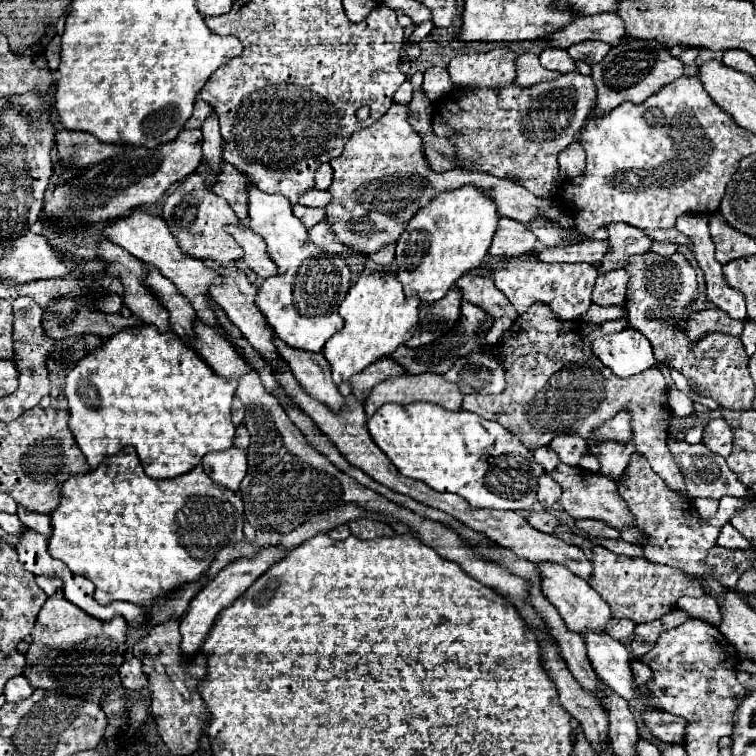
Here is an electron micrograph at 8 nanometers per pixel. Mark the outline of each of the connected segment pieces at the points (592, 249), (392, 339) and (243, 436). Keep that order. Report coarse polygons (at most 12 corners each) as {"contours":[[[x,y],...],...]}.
{"contours":[[[606,240],[540,248],[542,262],[596,264]],[[394,274],[360,276],[322,350],[334,382],[390,356],[420,298]],[[244,424],[236,428],[234,446],[250,446],[250,434]]]}

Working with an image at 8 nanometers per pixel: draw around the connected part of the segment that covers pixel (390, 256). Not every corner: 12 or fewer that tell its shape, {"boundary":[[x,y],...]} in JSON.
{"boundary":[[386,244],[384,250],[372,252],[376,264],[386,266],[394,260],[396,244]]}

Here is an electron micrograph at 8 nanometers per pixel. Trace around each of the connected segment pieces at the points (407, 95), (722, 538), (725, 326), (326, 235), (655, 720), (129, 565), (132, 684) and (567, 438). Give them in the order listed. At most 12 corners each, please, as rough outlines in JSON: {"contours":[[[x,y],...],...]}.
{"contours":[[[406,82],[392,96],[394,104],[408,104],[412,84]],[[732,524],[720,531],[717,545],[746,550],[750,542]],[[718,308],[690,312],[686,336],[692,344],[710,332],[740,336],[734,322]],[[326,222],[310,228],[310,240],[328,252],[350,254]],[[660,710],[642,720],[660,742],[682,742],[686,722]],[[132,446],[70,476],[50,556],[96,602],[148,608],[244,538],[202,466]],[[128,656],[120,666],[122,686],[134,692],[146,688],[138,658]],[[562,434],[550,448],[568,466],[578,466],[588,454],[576,434]]]}

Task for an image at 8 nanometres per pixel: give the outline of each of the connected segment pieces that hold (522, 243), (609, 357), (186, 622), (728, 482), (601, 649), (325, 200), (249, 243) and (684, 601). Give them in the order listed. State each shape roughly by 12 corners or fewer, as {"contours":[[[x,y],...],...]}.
{"contours":[[[500,218],[492,256],[520,256],[538,248],[522,222]],[[632,328],[596,338],[592,354],[622,378],[656,364]],[[278,542],[238,558],[190,602],[180,622],[190,658],[228,608],[286,556]],[[670,442],[688,496],[746,498],[726,458]],[[582,634],[598,678],[624,700],[638,698],[626,646]],[[310,190],[302,206],[324,208],[332,202],[330,190]],[[226,226],[244,250],[244,266],[260,278],[274,274],[266,244],[248,226]],[[682,596],[680,610],[720,626],[722,618],[717,601],[710,596]]]}

